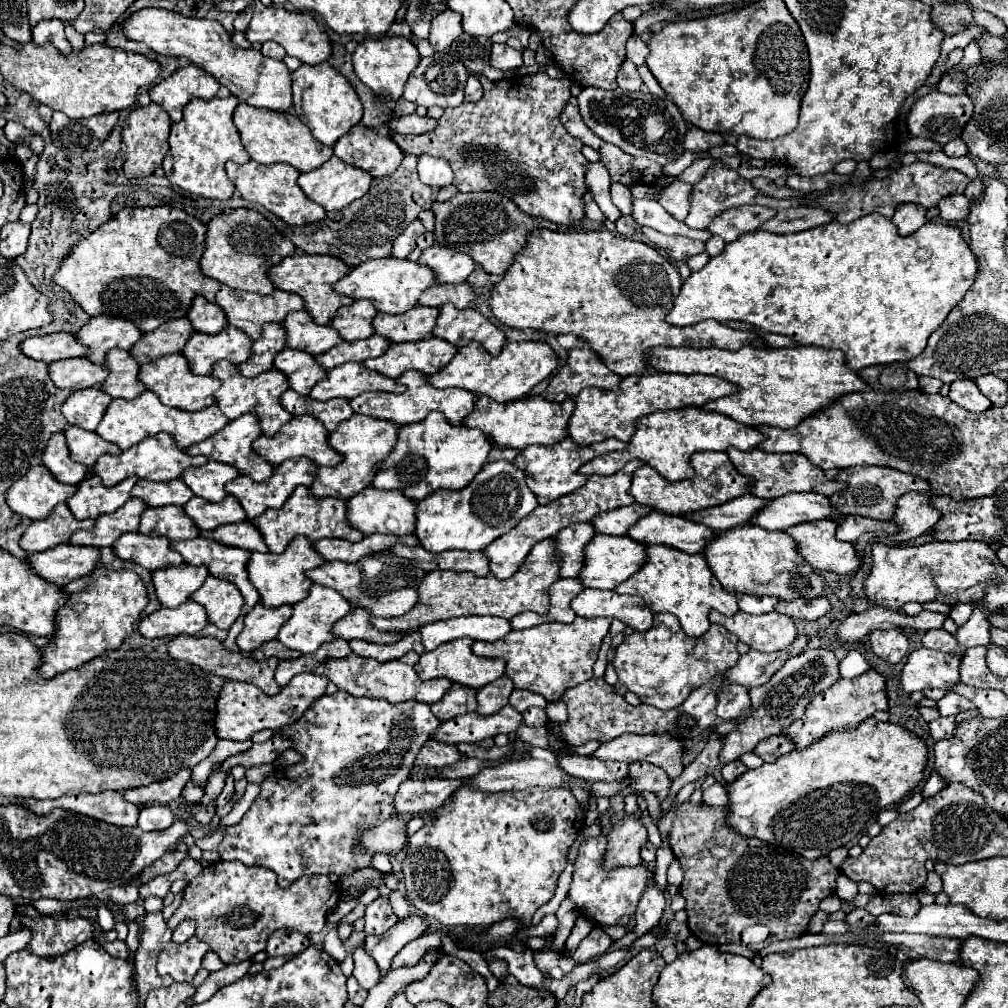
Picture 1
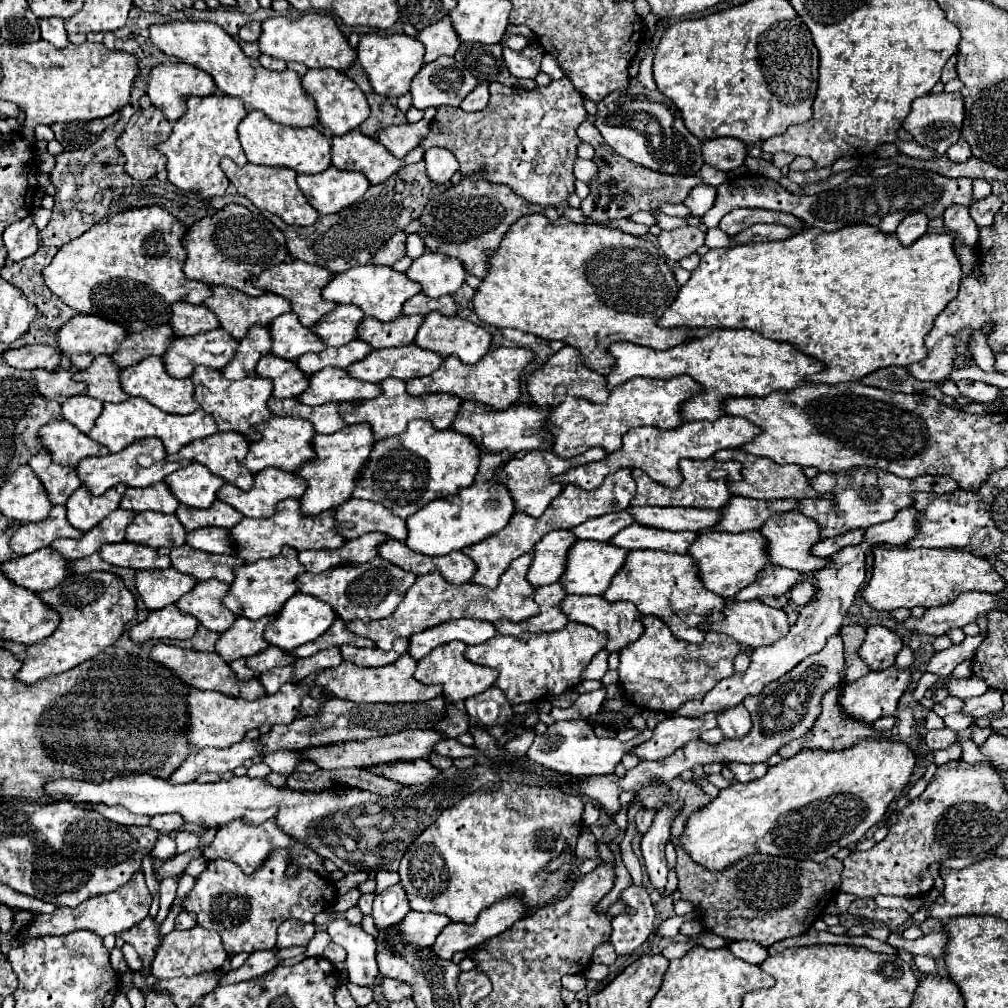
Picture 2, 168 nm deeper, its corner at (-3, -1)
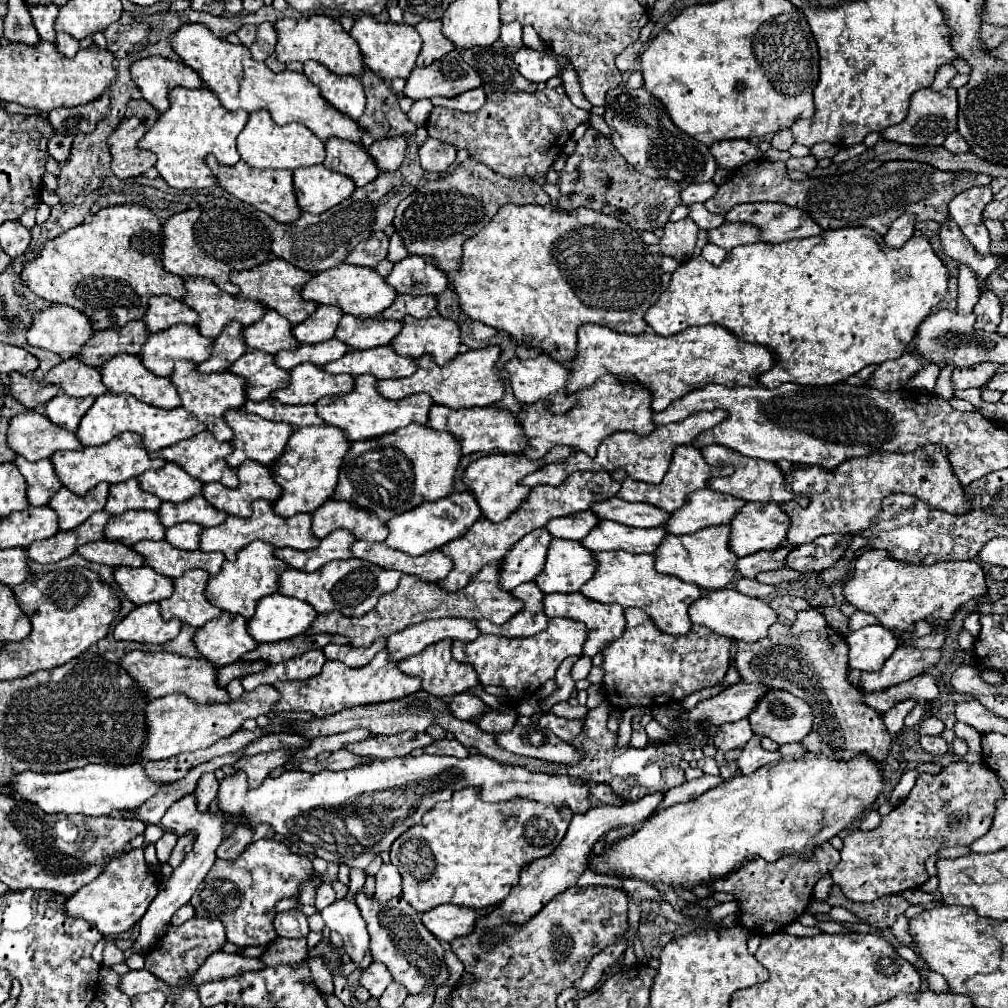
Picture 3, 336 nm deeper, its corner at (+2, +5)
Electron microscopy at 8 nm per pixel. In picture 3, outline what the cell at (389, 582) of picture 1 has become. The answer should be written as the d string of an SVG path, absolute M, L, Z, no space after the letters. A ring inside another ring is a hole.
M348 558L348 560L334 560L310 574L288 568L278 578L278 592L308 602L320 614L338 610L342 616L364 616L376 606L382 594L392 592L398 586L400 578L402 572L384 570L380 566L372 566L370 562Z

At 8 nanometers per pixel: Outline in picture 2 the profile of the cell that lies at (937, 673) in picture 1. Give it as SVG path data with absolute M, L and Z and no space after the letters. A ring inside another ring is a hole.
M947 676L947 678L943 678L943 686L947 688L949 696L957 696L961 700L971 698L971 696L981 696L987 692L987 684L975 676L969 676L969 678Z

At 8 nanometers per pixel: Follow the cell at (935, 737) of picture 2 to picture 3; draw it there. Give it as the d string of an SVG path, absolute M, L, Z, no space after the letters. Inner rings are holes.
M922 736L920 746L932 756L944 756L948 752L948 744L942 736Z

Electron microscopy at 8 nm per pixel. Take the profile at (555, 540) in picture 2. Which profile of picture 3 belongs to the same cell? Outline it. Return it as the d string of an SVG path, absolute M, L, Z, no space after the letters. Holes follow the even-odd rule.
M538 528L526 534L510 552L506 552L504 560L500 562L500 588L512 590L518 584L532 582L544 568L546 550L552 536L546 528Z

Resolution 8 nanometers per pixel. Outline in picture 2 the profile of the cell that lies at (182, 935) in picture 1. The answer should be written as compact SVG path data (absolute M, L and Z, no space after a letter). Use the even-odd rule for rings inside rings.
M183 910L175 920L175 930L191 930L195 926L197 926L197 922L195 922L195 914L193 912L185 912Z

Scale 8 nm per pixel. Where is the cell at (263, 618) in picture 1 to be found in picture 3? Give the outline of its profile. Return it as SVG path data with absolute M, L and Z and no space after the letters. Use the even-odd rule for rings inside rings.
M226 612L206 622L194 634L194 646L202 658L214 666L234 664L242 654L254 650L258 644L246 630L246 618L236 616L230 620Z

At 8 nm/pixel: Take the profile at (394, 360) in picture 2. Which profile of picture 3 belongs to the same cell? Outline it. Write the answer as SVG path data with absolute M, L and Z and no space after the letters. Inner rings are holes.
M378 346L370 350L348 350L342 358L322 366L332 374L372 374L376 378L404 378L414 374L414 358L398 356L392 346Z

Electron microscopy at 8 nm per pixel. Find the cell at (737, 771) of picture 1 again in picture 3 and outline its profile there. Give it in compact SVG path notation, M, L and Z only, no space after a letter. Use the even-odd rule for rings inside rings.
M754 734L752 740L744 746L742 756L738 758L738 766L742 774L752 774L758 768L766 766L766 764L776 764L778 760L782 760L780 752L768 752L760 746L760 736Z

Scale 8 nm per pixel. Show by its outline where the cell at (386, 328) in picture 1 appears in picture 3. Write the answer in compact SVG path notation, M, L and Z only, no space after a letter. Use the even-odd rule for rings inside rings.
M344 314L342 320L338 322L334 338L348 344L350 348L368 350L368 348L390 344L390 340L400 332L400 328L402 328L402 324L396 320L370 318L370 320L362 322L354 316Z

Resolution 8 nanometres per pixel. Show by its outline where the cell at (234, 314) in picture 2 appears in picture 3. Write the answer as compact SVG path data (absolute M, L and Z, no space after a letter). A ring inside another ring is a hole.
M184 278L184 288L186 288L186 298L182 302L186 306L190 306L194 312L198 312L198 316L200 316L198 332L202 332L202 336L216 338L230 320L238 320L240 324L250 326L250 324L254 324L256 320L260 320L266 314L266 308L262 304L252 302L252 300L240 300L236 296L230 296L230 294L218 290L206 278Z

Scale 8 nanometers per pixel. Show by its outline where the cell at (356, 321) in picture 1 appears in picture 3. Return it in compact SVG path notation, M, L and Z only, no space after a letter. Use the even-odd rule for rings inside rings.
M318 306L306 322L292 328L292 334L300 344L318 344L334 338L340 318L342 312L338 312L336 306Z

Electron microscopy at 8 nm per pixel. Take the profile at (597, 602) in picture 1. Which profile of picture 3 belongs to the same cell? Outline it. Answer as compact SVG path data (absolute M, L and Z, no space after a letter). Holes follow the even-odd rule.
M576 592L576 594L546 594L544 596L544 614L548 618L570 618L570 620L578 620L578 622L586 624L588 638L586 638L586 644L584 644L582 652L584 652L584 656L590 656L590 658L594 654L602 652L612 640L622 636L624 626L626 626L622 610L624 608L618 606L618 604L602 604L602 602L588 600L580 592Z

